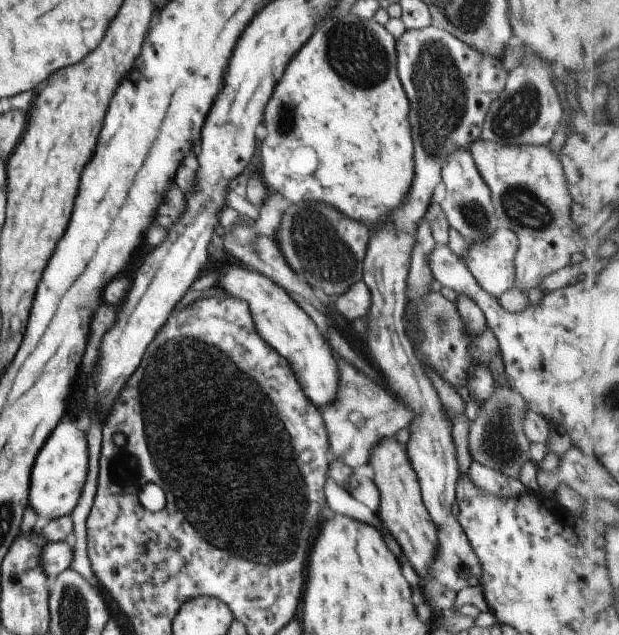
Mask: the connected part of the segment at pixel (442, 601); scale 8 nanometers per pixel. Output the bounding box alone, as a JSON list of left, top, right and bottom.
[363,24,507,612]

